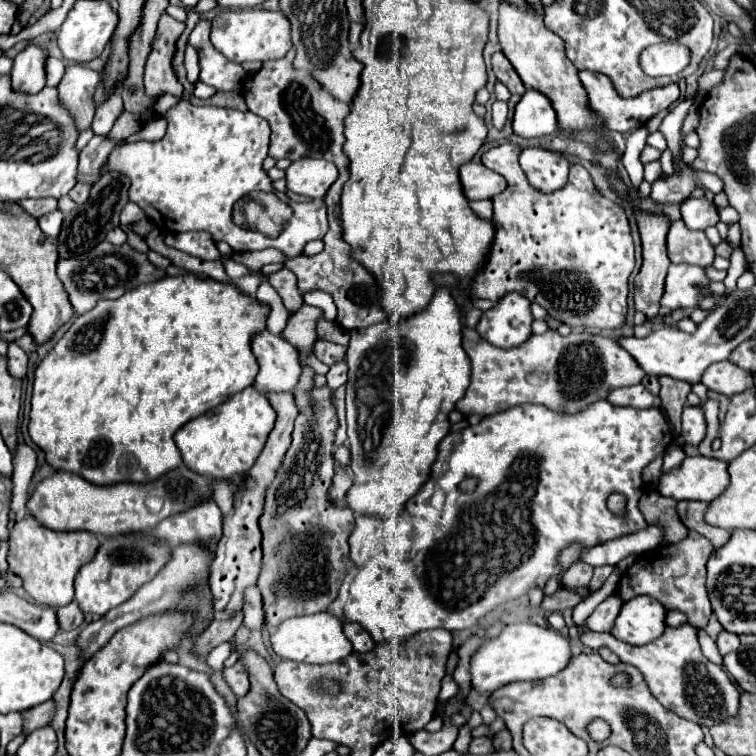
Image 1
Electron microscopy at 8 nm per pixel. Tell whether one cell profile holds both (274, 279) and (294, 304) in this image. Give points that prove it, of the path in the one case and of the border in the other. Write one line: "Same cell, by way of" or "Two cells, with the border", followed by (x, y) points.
Same cell, by way of (291, 278)

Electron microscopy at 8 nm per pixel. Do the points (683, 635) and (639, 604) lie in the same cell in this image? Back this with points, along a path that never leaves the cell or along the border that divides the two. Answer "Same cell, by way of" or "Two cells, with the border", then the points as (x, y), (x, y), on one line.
Two cells, with the border (611, 633), (612, 636), (617, 637), (622, 642), (626, 642), (626, 644), (645, 646), (660, 638), (666, 631), (667, 626)

